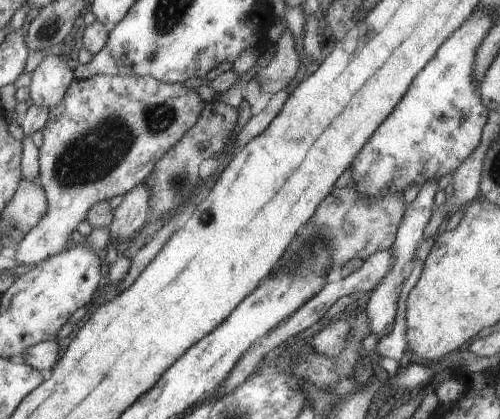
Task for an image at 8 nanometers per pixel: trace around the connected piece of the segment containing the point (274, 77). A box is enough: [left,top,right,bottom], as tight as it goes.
[256,24,299,96]

